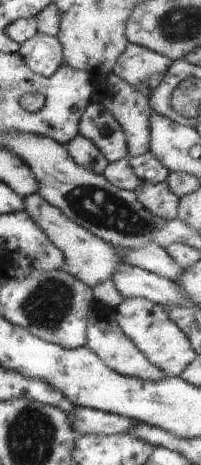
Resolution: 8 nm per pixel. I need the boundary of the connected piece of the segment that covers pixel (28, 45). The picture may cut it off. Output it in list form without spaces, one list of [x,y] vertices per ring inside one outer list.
[[[41,33],[21,43],[18,54],[34,73],[47,78],[52,77],[65,61],[60,41]]]

